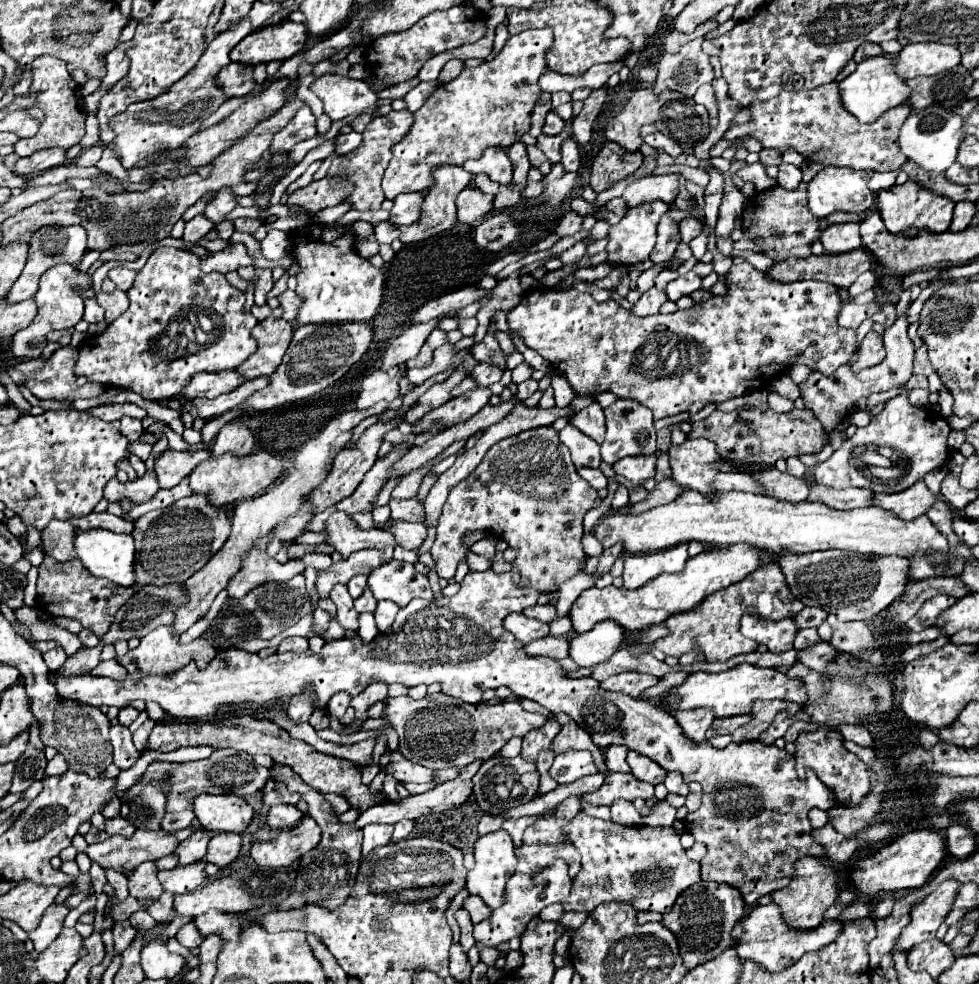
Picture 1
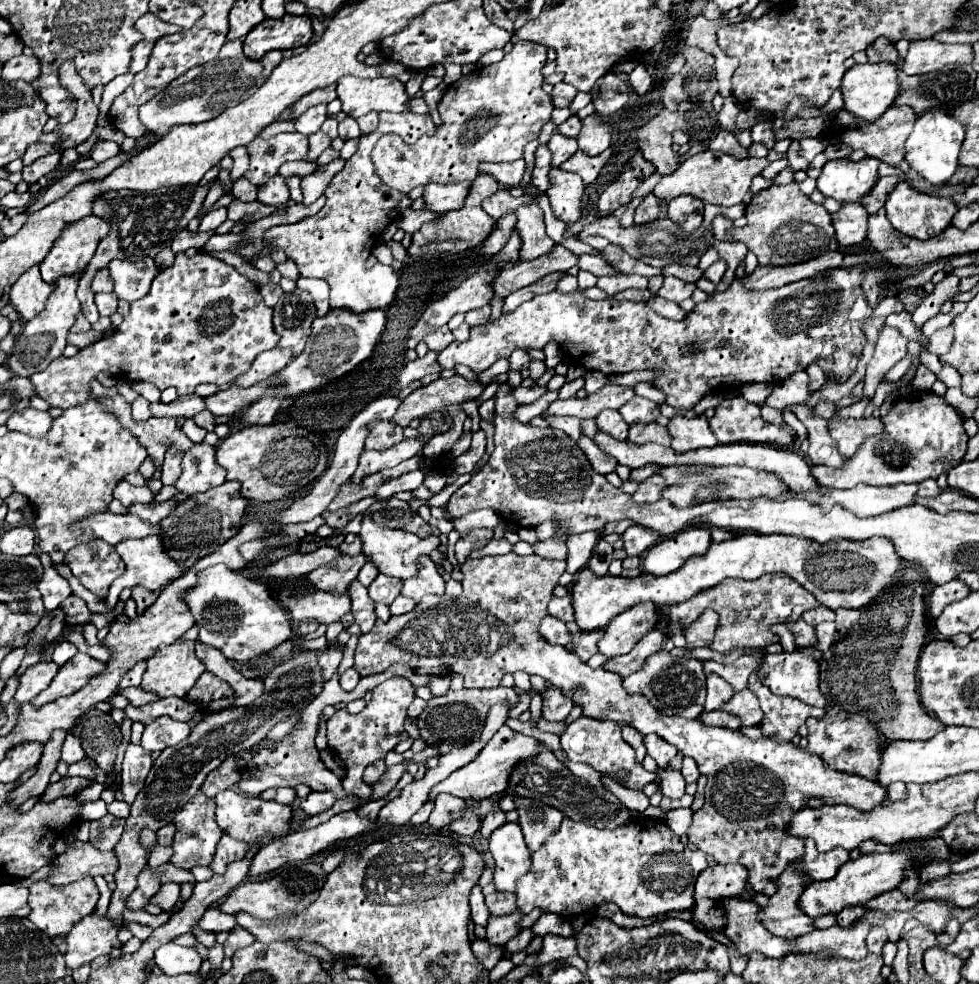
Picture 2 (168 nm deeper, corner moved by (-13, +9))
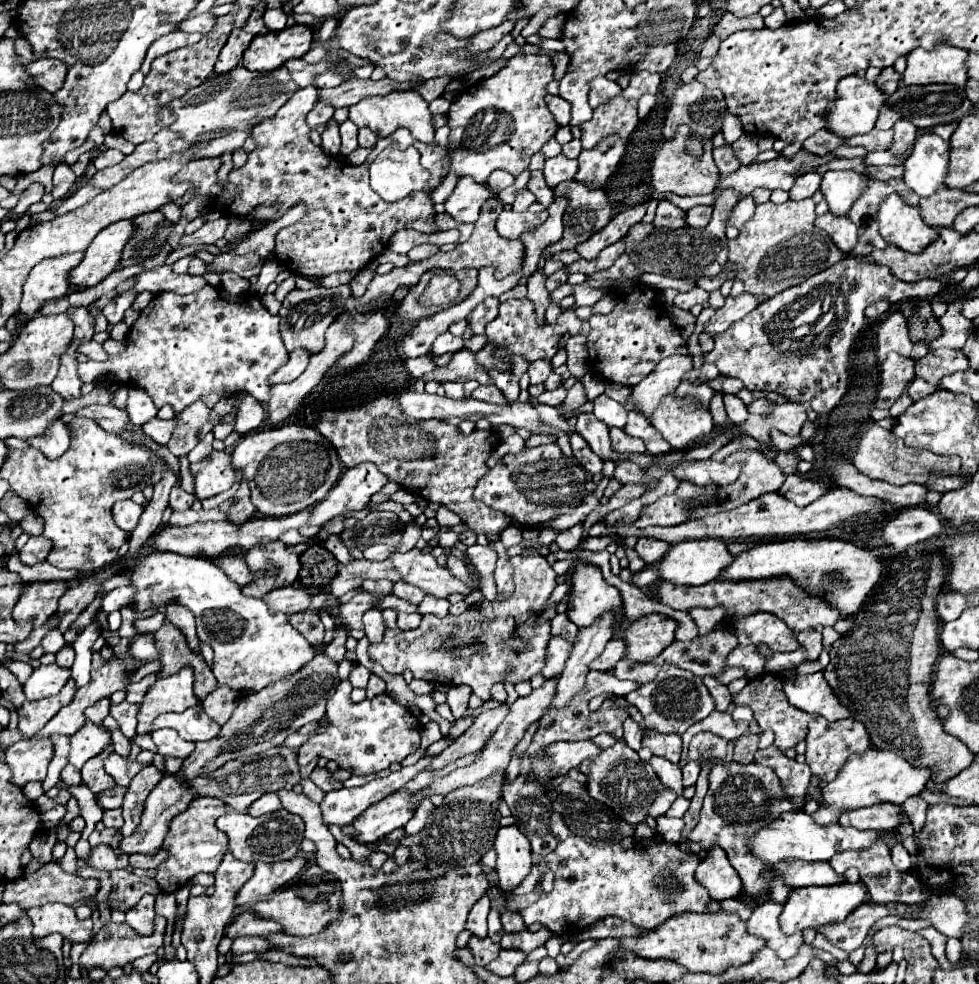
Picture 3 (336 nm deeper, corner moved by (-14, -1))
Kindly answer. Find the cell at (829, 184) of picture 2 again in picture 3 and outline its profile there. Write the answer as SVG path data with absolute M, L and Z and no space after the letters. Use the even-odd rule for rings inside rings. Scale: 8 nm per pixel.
M826 171L820 191L832 215L848 215L850 207L868 189L868 177L856 171Z

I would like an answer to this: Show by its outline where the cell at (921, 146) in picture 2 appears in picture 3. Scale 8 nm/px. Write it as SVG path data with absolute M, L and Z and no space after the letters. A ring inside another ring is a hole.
M924 131L904 161L904 183L920 197L930 197L948 177L950 143L932 131Z

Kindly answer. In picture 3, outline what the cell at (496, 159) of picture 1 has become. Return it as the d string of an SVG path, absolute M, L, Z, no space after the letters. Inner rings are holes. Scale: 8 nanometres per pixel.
M494 171L494 173L488 177L486 185L488 185L494 193L500 193L502 189L514 185L514 177L512 177L508 171Z

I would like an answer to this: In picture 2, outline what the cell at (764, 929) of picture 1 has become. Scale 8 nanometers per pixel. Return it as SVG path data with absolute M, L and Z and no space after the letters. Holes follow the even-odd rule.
M727 897L725 901L725 937L737 947L737 953L739 955L751 955L753 951L759 951L763 953L765 957L771 957L771 959L781 959L785 955L791 953L791 947L793 947L793 941L791 939L781 939L781 937L775 937L773 933L769 933L763 923L759 921L757 917L759 913L759 905L753 901L753 899L737 899L737 897Z

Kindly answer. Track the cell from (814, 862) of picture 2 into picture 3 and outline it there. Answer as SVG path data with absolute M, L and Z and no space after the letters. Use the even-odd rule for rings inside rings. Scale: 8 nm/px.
M772 877L772 879L770 879L770 899L772 899L772 901L786 903L786 901L788 901L788 895L790 895L792 889L794 889L794 887L786 885L782 877L778 877L778 879Z

